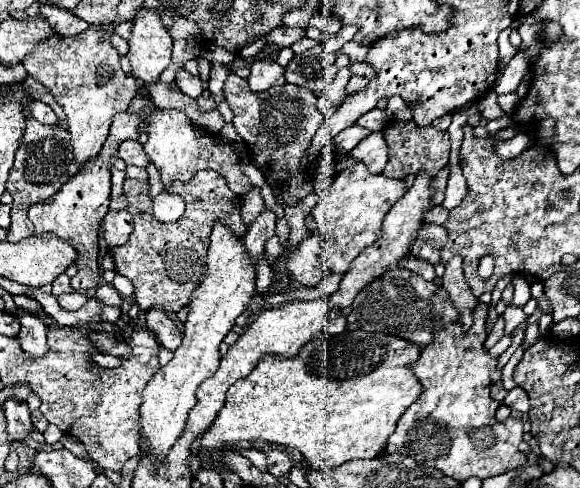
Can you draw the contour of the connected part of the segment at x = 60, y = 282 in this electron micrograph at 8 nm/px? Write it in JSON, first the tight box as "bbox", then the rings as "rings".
{"bbox":[51,273,73,297],"rings":[[[65,273],[59,275],[51,285],[53,285],[53,291],[51,291],[51,293],[53,293],[55,297],[59,297],[61,293],[69,293],[69,291],[73,291],[71,285],[69,285],[69,277],[67,277]]]}

